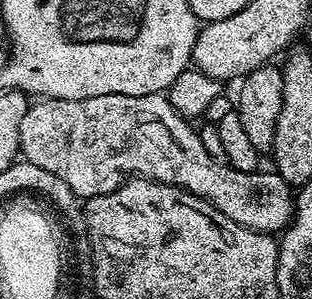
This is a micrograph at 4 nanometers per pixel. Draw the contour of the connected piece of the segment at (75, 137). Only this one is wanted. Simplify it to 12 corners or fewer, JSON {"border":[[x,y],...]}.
{"border":[[164,94],[34,102],[24,162],[78,200],[171,183],[280,233],[295,191],[203,149]]}

